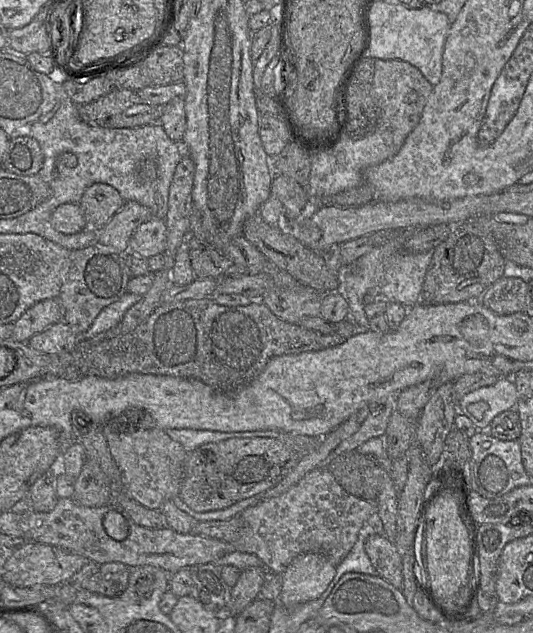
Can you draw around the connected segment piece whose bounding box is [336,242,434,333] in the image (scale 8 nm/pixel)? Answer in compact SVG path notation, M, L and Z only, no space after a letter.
M386 242L339 270L340 283L336 292L347 300L349 317L352 317L359 326L359 333L369 330L369 319L364 311L363 298L370 289L378 289L380 297L388 302L402 304L406 308L421 302L421 291L425 275L434 251L410 253L403 249L404 243Z

